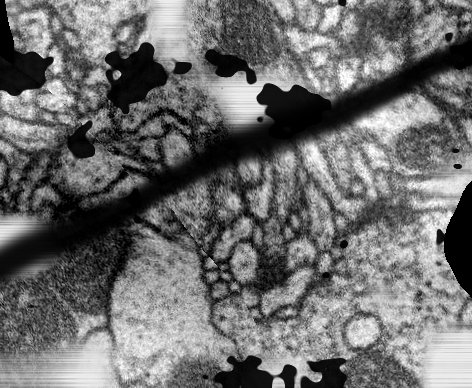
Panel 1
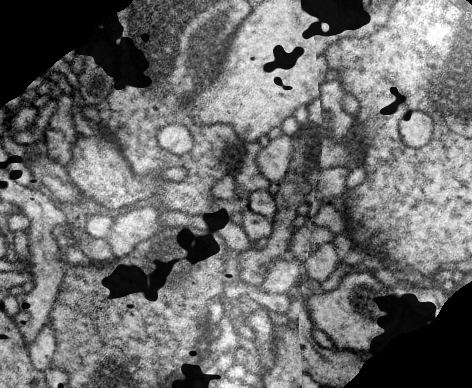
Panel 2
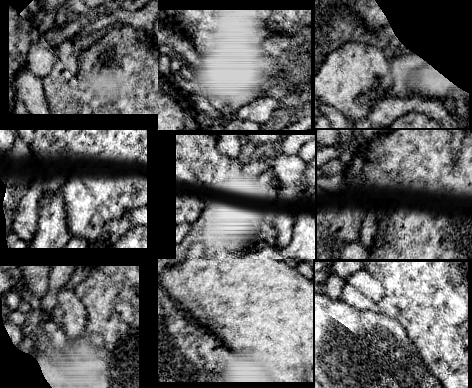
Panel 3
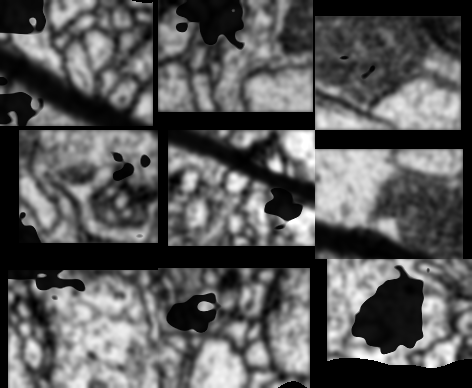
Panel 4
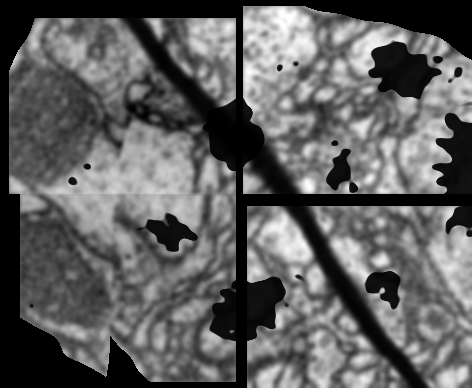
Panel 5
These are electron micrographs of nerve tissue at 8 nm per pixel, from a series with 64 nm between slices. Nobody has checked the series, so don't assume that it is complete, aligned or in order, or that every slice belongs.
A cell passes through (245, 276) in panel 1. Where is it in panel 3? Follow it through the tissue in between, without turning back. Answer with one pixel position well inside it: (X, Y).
(307, 241)

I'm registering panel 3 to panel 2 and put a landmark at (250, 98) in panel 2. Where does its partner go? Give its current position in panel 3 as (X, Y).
(249, 278)

